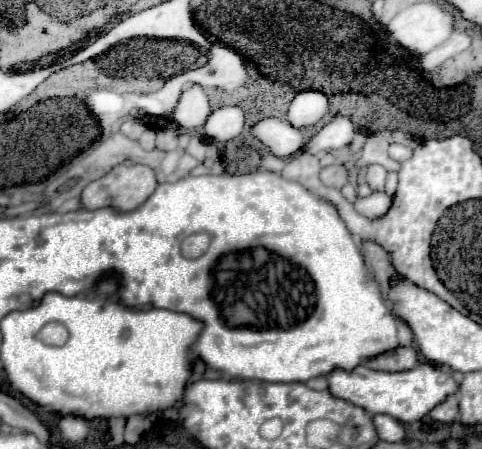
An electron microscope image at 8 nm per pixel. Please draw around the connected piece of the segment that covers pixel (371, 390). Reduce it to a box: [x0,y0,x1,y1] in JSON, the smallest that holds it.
[328,364,458,422]

